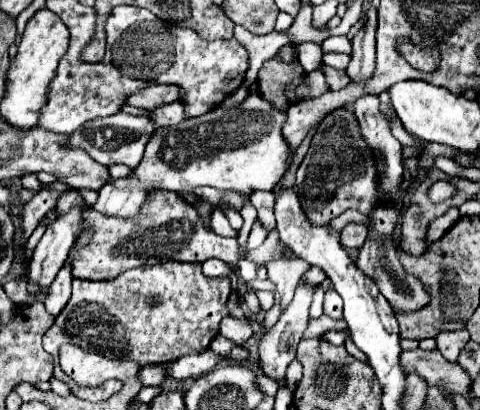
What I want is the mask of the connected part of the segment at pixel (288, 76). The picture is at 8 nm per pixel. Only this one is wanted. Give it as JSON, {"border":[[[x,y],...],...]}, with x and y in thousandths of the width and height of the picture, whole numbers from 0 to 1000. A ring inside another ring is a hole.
{"border":[[[563,144],[538,178],[542,232],[571,266],[592,271],[625,246],[617,217],[638,198],[638,188],[642,178],[625,159],[592,159],[579,144]]]}

